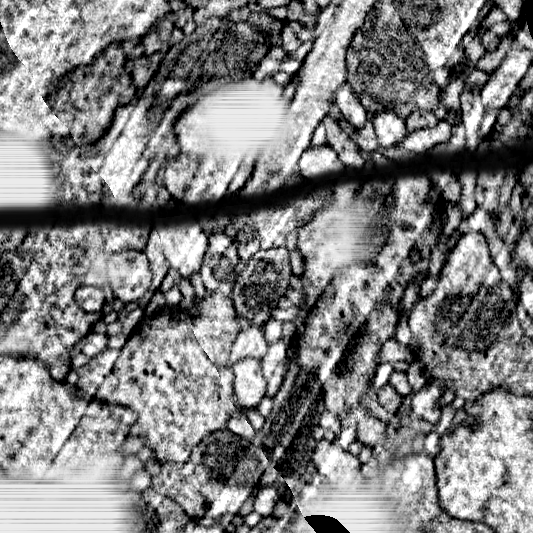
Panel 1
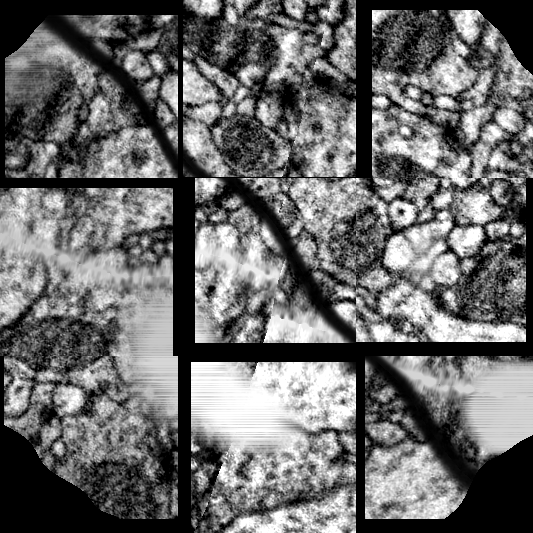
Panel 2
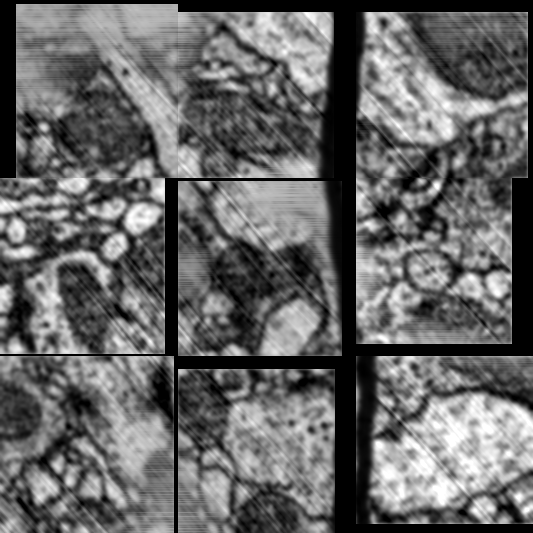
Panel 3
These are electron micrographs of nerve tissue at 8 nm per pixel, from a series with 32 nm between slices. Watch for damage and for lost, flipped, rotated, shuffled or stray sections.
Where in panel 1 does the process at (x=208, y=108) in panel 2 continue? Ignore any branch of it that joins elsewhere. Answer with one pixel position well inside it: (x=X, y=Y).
(x=252, y=342)

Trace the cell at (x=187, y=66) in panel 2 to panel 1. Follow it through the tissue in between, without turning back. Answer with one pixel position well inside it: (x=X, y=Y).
(x=249, y=385)

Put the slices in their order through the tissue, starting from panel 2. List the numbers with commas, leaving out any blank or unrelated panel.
2, 3, 1

